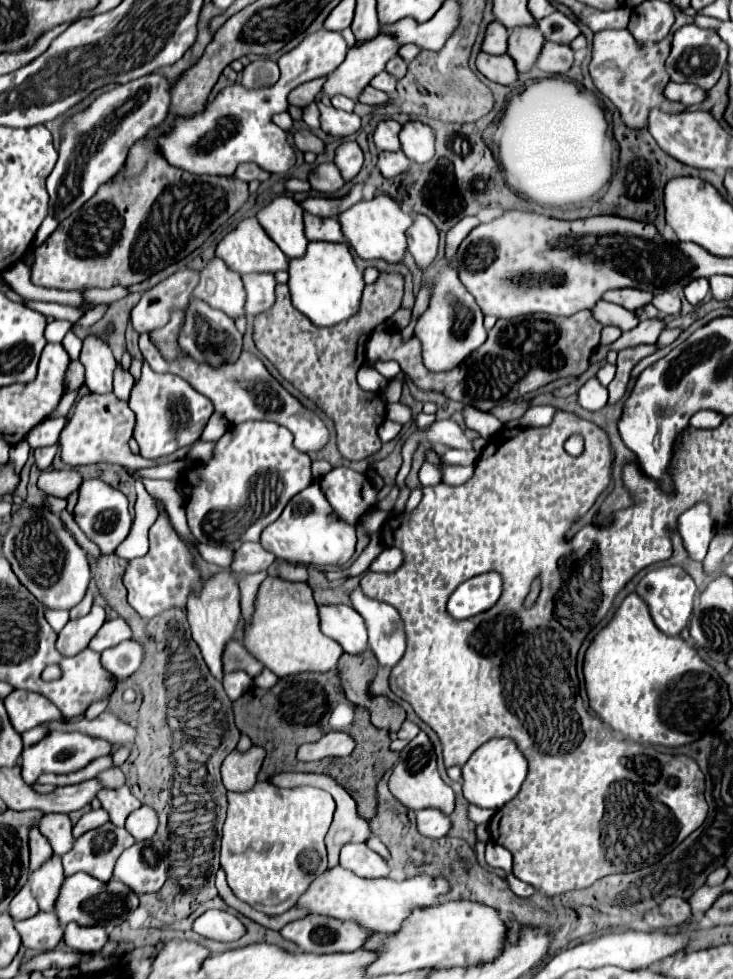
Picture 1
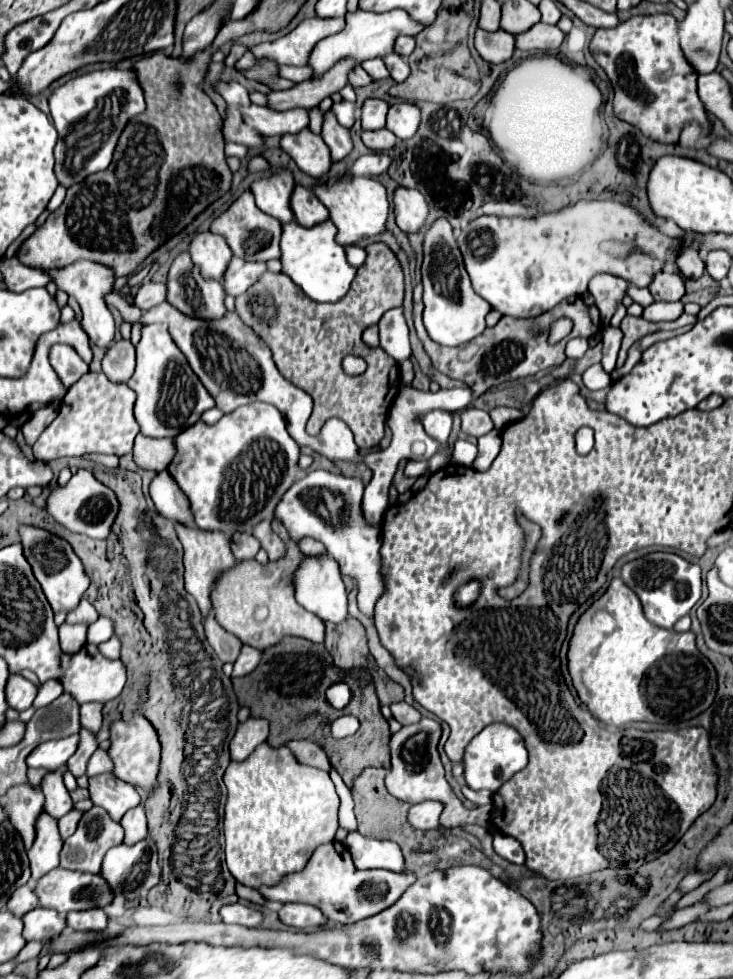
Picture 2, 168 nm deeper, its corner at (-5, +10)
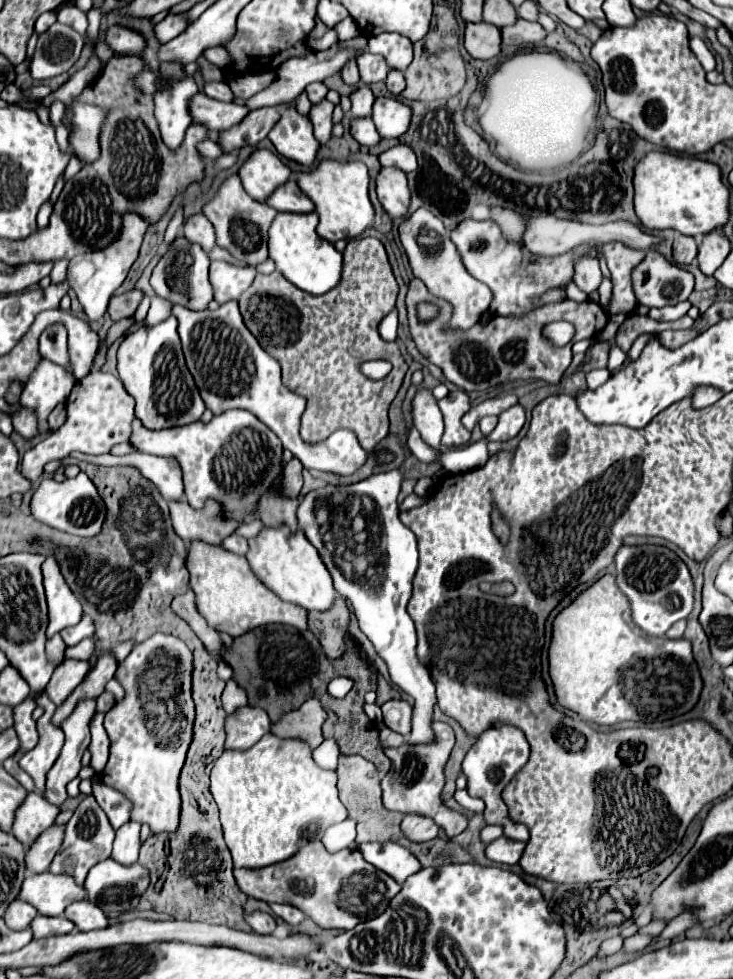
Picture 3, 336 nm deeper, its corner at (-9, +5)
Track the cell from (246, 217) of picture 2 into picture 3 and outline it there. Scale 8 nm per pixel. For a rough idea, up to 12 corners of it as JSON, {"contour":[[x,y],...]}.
{"contour":[[232,175],[202,211],[246,265],[268,259],[278,211]]}

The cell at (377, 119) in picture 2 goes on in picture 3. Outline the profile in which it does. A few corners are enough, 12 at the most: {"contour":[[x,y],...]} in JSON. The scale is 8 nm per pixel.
{"contour":[[366,87],[350,95],[354,119],[372,117],[376,97]]}

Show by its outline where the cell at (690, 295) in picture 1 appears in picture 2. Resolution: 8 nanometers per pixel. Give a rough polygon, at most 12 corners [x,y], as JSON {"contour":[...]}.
{"contour":[[680,248],[676,264],[686,278],[704,274],[696,248]]}

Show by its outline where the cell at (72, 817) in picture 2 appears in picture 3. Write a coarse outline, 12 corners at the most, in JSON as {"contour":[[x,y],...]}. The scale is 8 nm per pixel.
{"contour":[[52,825],[26,853],[32,873],[48,871],[64,841]]}

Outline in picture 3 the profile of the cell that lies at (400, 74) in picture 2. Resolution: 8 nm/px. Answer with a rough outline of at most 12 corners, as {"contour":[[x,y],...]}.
{"contour":[[402,71],[388,73],[386,87],[394,97],[404,91]]}

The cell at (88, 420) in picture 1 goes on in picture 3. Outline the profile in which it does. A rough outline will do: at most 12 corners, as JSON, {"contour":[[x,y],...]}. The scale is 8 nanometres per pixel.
{"contour":[[120,377],[76,381],[66,421],[22,457],[36,481],[74,451],[130,441],[134,399]]}

